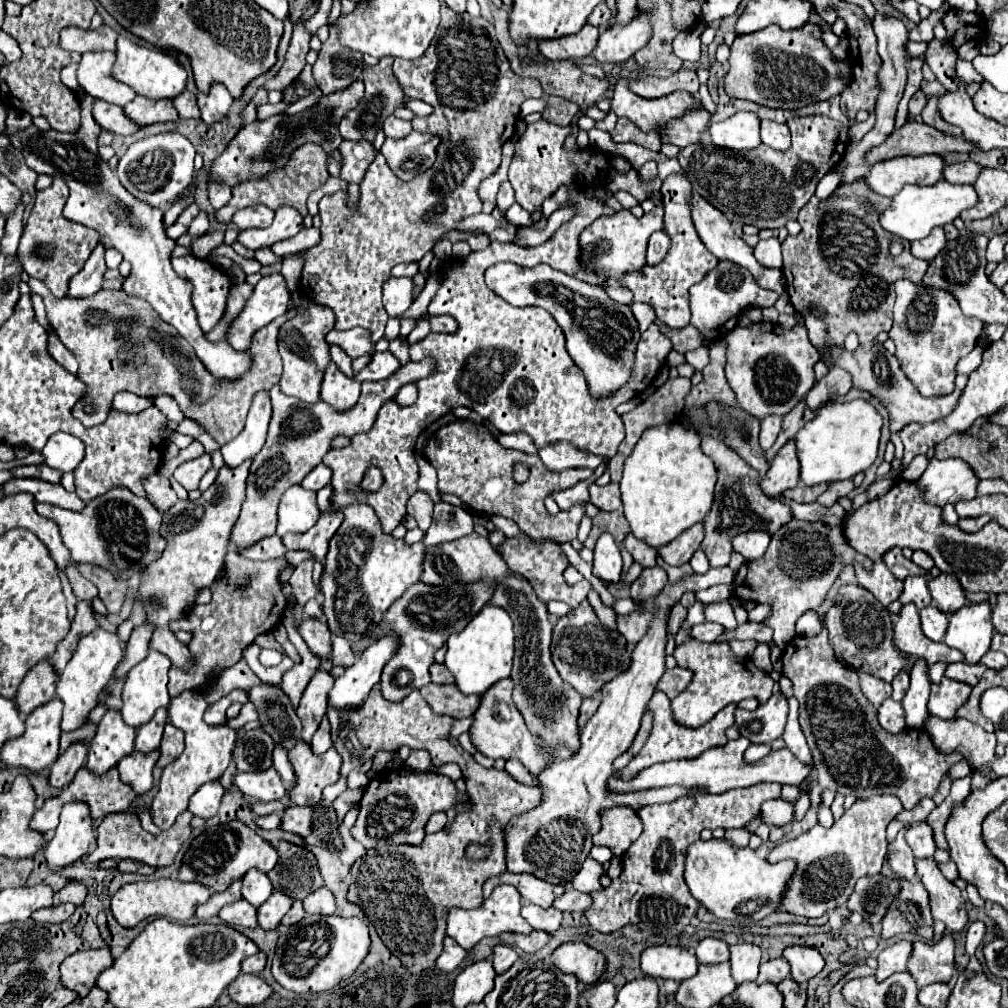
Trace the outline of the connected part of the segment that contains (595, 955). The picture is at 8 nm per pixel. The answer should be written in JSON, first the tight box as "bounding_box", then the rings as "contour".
{"bounding_box":[553,942,605,984],"contour":[[[585,942],[561,944],[553,952],[553,962],[561,972],[577,976],[577,980],[583,984],[597,982],[605,970],[605,956]]]}

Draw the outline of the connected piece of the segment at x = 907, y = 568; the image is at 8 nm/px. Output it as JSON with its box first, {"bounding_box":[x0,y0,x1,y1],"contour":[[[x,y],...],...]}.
{"bounding_box":[883,548,923,580],"contour":[[[891,548],[891,552],[883,554],[883,564],[887,564],[887,568],[891,570],[891,574],[897,580],[905,580],[909,574],[921,574],[923,570],[913,564],[911,560],[907,560],[901,552],[901,548]]]}

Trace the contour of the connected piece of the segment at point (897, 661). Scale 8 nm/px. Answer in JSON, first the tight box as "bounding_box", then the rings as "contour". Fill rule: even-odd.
{"bounding_box":[825,584,915,682],"contour":[[[855,584],[841,586],[837,604],[825,614],[825,624],[829,628],[829,640],[831,640],[831,646],[835,648],[835,654],[855,670],[863,670],[891,682],[891,676],[897,676],[897,672],[905,670],[907,664],[913,666],[915,663],[913,658],[903,658],[901,652],[893,648],[891,616],[887,608],[883,608],[879,600],[875,600],[875,596],[867,592],[863,586],[855,586]],[[873,626],[875,628],[883,626],[883,628],[877,628],[873,632],[871,630]]]}

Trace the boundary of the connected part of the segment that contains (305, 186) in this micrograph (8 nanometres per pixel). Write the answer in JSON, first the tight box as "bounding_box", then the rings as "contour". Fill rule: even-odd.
{"bounding_box":[217,144,329,224],"contour":[[[303,144],[291,154],[287,166],[283,166],[283,168],[275,170],[275,172],[269,172],[265,178],[255,178],[255,180],[245,180],[245,182],[235,184],[233,198],[229,200],[229,204],[225,208],[217,210],[217,220],[227,224],[237,210],[241,210],[245,206],[255,206],[255,204],[267,204],[273,210],[277,206],[287,204],[287,206],[297,208],[303,216],[307,216],[309,212],[307,212],[305,200],[315,188],[321,188],[327,182],[327,176],[329,176],[327,154],[323,152],[323,148],[319,148],[319,144]]]}

